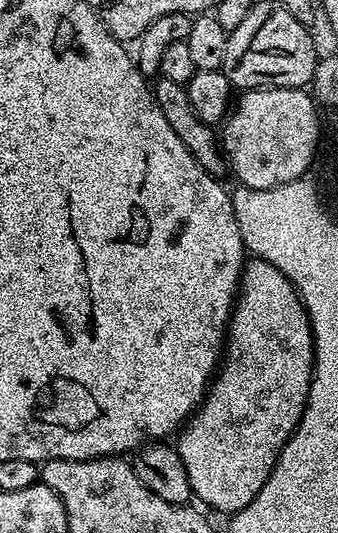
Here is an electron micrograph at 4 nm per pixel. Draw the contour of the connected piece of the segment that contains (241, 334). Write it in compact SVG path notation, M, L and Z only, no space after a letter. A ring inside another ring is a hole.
M259 259L249 260L241 272L238 296L234 301L232 316L228 318L228 331L226 344L222 350L222 360L219 362L218 368L206 390L204 400L196 408L196 412L184 422L178 433L180 442L175 442L174 445L186 467L186 475L190 477L192 496L197 502L201 501L201 503L199 502L201 506L209 505L210 508L217 509L220 513L231 515L242 511L242 507L250 504L258 495L258 491L262 491L262 483L266 483L266 479L270 479L270 471L274 471L282 447L292 438L296 424L300 422L300 416L304 413L304 408L308 402L310 383L312 382L312 364L315 361L316 352L312 346L312 325L308 322L308 312L304 309L304 304L300 301L300 295L290 283L290 279L286 279L286 275L282 275L282 271L278 271L278 267L274 267L270 263Z

